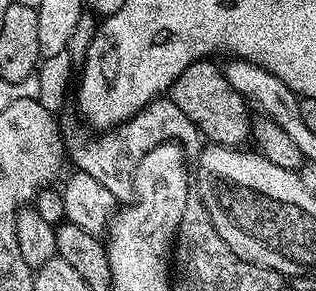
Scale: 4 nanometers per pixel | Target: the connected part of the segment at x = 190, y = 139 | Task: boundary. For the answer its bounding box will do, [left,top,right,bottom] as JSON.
[70,99,202,198]

